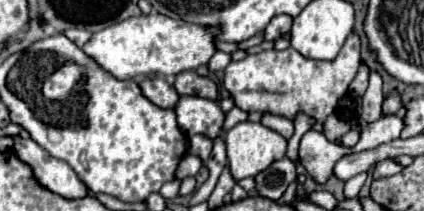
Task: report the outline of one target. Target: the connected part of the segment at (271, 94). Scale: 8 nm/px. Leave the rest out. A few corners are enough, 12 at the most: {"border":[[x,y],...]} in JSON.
{"border":[[352,32],[332,62],[292,46],[224,70],[244,112],[324,122],[360,66]]}

